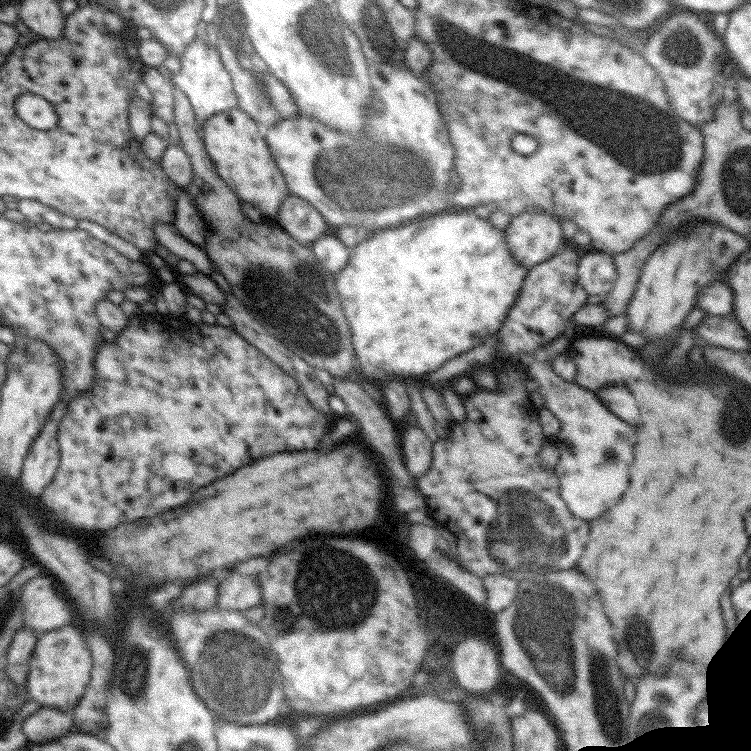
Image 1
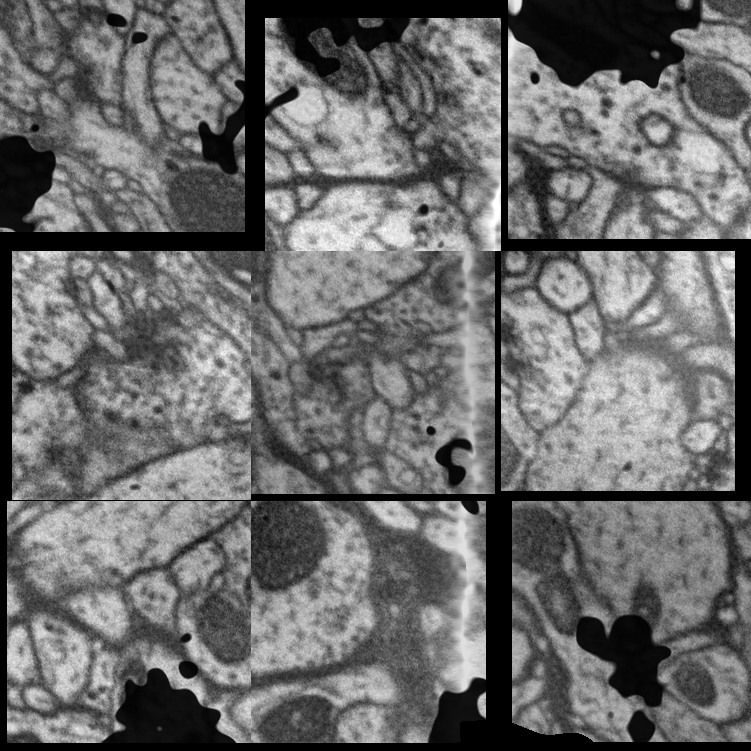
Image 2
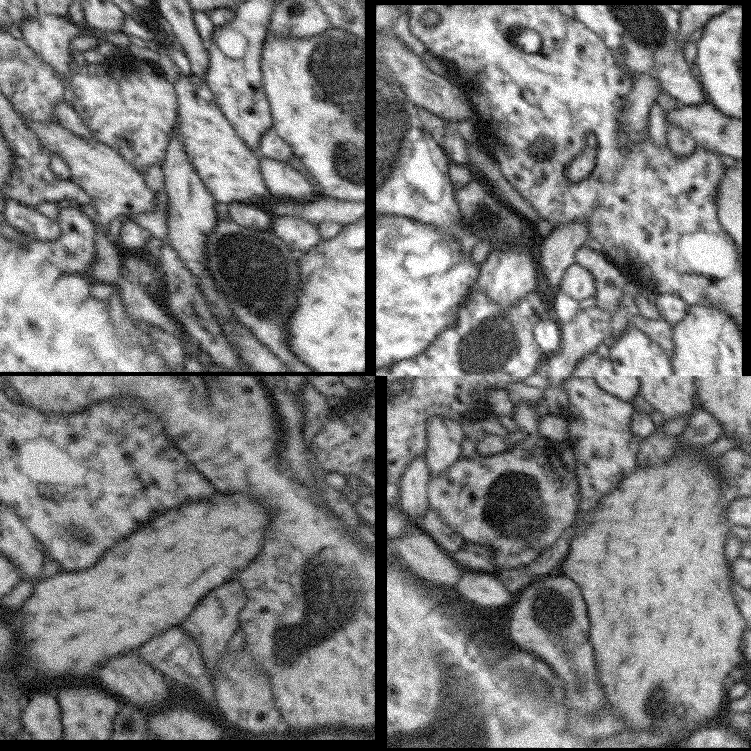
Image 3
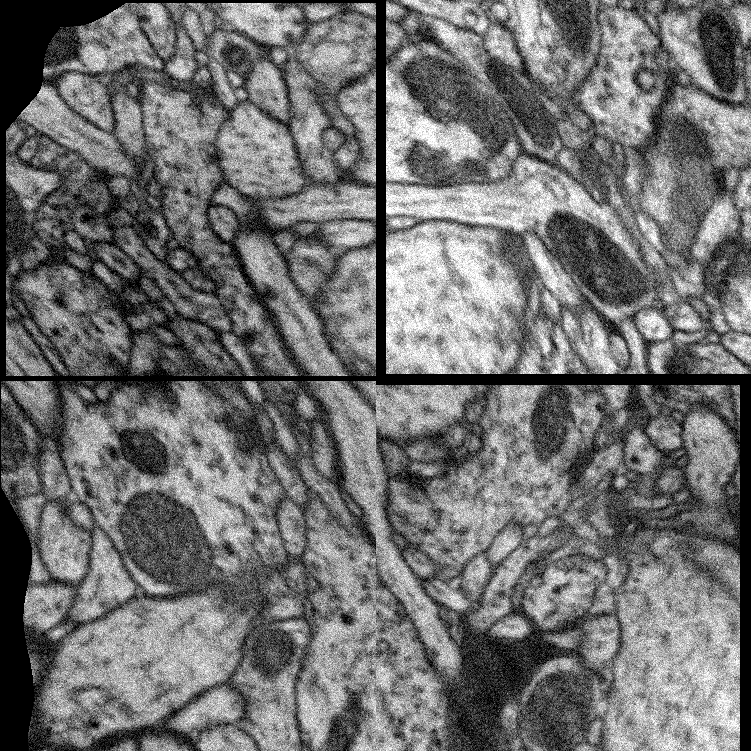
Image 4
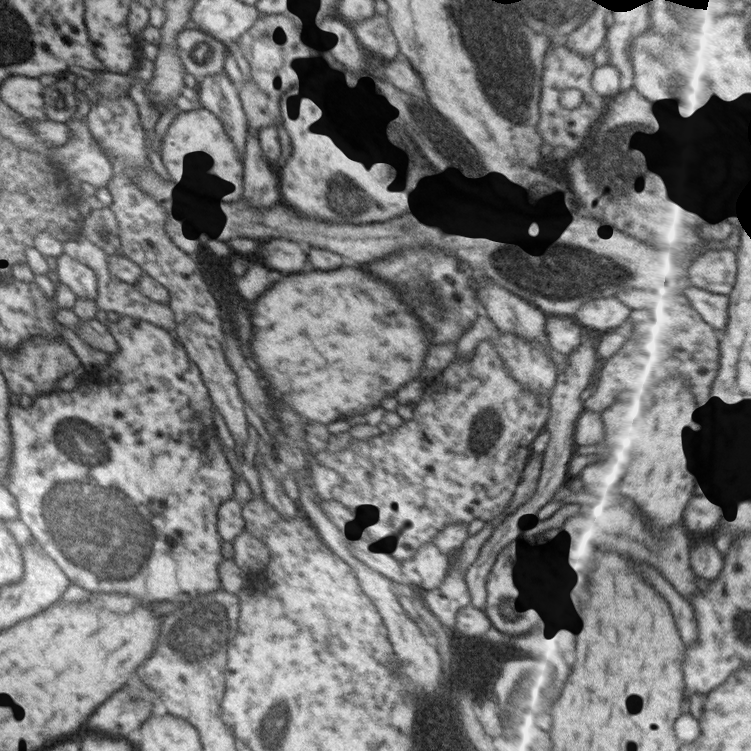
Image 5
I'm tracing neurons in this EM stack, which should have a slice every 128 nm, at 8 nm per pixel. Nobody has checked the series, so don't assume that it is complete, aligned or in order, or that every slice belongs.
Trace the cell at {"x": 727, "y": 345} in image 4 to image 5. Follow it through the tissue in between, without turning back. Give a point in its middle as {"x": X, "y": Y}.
{"x": 713, "y": 308}

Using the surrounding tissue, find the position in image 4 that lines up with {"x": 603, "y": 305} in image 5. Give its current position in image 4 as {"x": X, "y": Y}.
{"x": 645, "y": 319}

